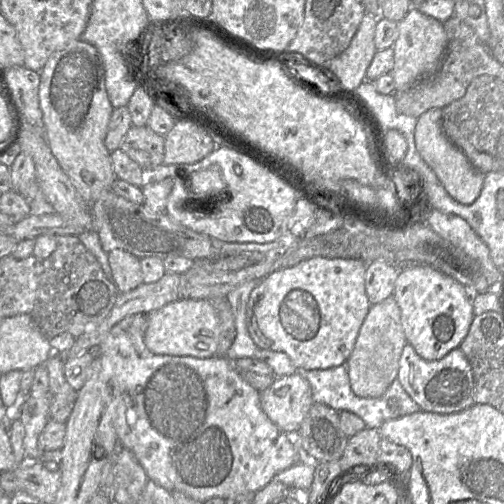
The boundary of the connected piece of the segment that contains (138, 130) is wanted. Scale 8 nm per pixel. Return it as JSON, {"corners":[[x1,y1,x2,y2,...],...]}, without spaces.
{"corners":[[147,125,131,126,120,149,135,161,145,172,164,164,164,136,155,133]]}

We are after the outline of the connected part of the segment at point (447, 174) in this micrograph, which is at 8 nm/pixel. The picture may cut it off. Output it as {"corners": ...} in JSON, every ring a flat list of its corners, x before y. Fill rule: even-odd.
{"corners":[[432,108,423,113,415,127,415,145,423,160,435,172,436,176,457,202,469,205,480,195,485,174,477,170,445,135,442,128,442,109]]}

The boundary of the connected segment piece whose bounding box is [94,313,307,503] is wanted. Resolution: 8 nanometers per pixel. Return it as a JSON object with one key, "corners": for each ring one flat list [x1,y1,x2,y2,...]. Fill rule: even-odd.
{"corners":[[138,313,125,317,108,333,105,339,94,351,110,358,113,375,110,379,112,395,114,396,114,428,121,446,129,449,145,470,148,478,168,491,180,491,201,503,213,497,226,500,240,494,253,495,265,487,280,471,292,466,304,456,298,448,295,438,275,425,262,410,260,405,260,391,245,381,234,363,226,356,212,356,197,358,193,356,160,355,151,352,144,342,144,335,148,326,148,314]]}

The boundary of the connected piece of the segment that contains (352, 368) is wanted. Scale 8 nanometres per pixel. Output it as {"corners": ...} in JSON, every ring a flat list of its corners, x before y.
{"corners":[[393,296,373,304,360,327,354,348,346,361,349,382,355,395,363,398,382,396,397,378,399,360,407,343,401,312]]}

